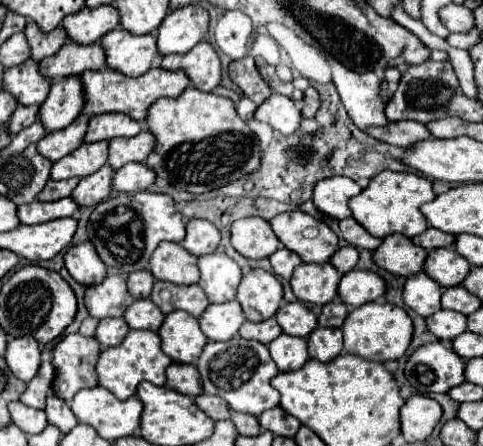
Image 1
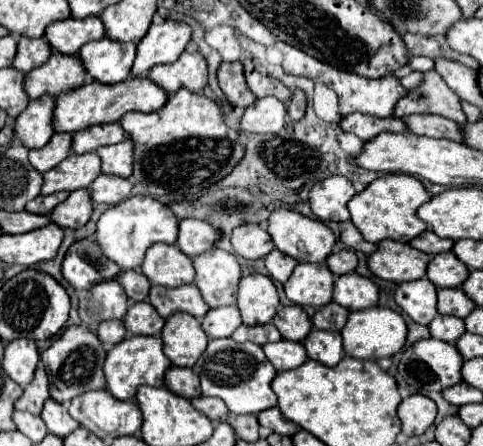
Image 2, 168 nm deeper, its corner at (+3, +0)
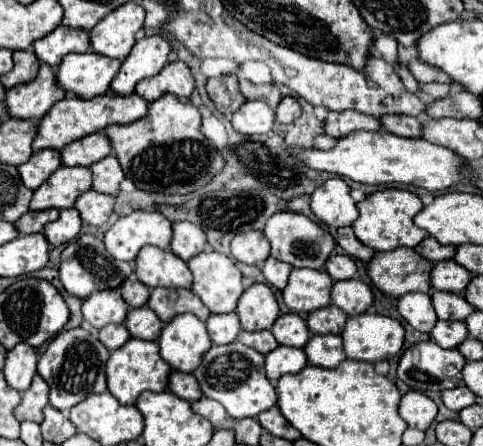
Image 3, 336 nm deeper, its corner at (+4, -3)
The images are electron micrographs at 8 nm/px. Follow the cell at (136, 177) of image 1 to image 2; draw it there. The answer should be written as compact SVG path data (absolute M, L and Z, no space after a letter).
M101 173L93 181L93 185L89 187L93 203L103 203L103 205L109 205L109 207L117 205L123 199L127 199L129 191L131 191L129 179L111 177L111 175L105 175L105 173Z

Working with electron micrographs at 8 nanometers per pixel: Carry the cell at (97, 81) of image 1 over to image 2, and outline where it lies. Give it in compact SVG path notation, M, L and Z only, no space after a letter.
M129 77L123 83L115 85L101 85L97 81L85 83L79 89L61 93L55 99L55 113L53 113L53 129L57 133L75 133L93 125L103 125L103 123L117 123L125 113L129 111L143 111L151 113L161 109L167 103L167 93L153 85L151 79L139 79L139 77Z

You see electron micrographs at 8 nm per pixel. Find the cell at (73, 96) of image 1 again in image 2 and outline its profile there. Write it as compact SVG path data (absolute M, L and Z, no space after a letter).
M41 97L39 101L31 101L27 109L13 121L15 139L27 149L41 149L43 145L47 145L53 135L53 109L53 97Z

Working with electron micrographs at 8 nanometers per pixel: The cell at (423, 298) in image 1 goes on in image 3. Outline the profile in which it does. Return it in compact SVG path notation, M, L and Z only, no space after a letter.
M410 292L398 298L398 312L418 332L430 332L438 322L438 316L432 308L432 298L424 292Z

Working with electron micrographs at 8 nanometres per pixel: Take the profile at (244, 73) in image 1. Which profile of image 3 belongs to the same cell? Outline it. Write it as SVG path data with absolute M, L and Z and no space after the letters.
M234 74L210 78L206 84L206 90L214 100L216 108L226 116L232 116L242 104L246 104L246 98L242 96L238 88L238 78Z

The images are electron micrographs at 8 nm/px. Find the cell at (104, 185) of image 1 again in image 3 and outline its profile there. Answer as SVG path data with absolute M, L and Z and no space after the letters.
M64 208L60 212L60 218L44 226L44 236L52 246L66 244L78 236L82 228L82 218L78 216L76 208Z

